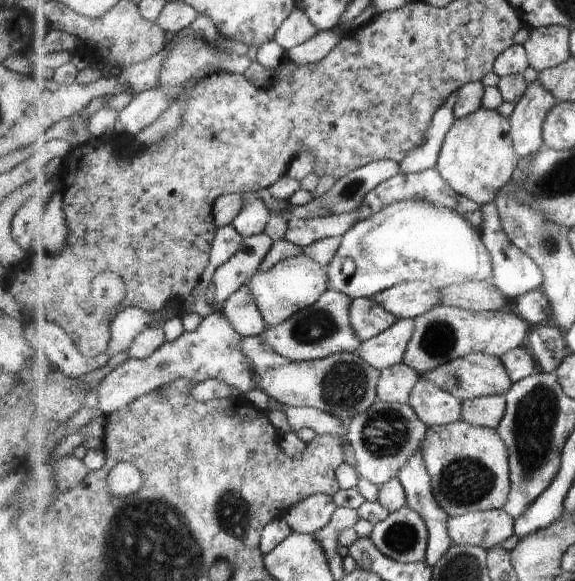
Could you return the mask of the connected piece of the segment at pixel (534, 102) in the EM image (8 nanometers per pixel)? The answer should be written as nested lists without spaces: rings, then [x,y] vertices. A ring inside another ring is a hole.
[[[539,81],[528,84],[525,95],[509,117],[511,137],[519,157],[524,158],[544,144],[543,128],[546,117],[558,99]]]

